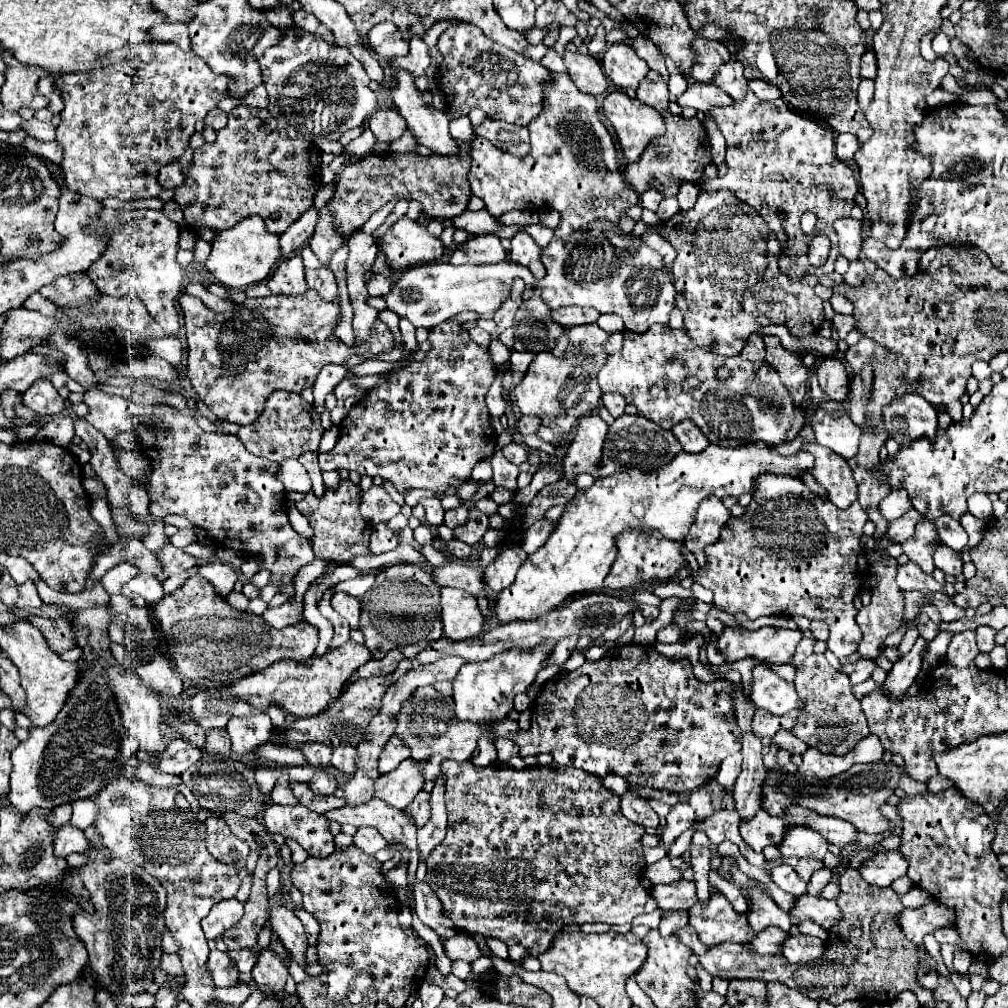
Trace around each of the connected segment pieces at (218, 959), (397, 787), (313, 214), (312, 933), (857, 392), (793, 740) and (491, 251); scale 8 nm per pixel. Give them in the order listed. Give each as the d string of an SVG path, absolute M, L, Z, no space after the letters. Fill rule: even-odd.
M211 950L205 966L207 966L207 970L209 970L209 974L211 974L217 987L231 987L239 980L239 972L231 960L227 958L227 952Z
M407 758L393 772L383 774L375 780L373 796L395 806L397 810L405 810L415 794L423 788L423 778L417 770L417 762Z
M311 208L311 210L307 210L307 214L303 214L303 218L299 218L299 222L293 222L287 228L287 232L281 234L279 246L281 246L281 254L283 256L293 254L295 250L299 250L303 244L309 242L311 234L315 230L317 218L319 218L319 212L315 208Z
M295 910L295 912L297 912L297 918L301 920L301 924L303 924L303 928L305 928L309 946L313 946L315 940L317 940L317 936L319 936L319 928L321 928L319 922L317 922L309 912L305 912L305 910Z
M863 366L863 370L855 374L855 380L851 384L851 400L849 400L851 420L859 426L865 426L867 420L865 406L869 404L871 390L873 390L873 370L871 366Z
M781 730L779 734L775 734L773 740L775 740L775 744L777 744L781 750L785 750L785 752L789 752L789 754L803 754L803 752L807 750L807 746L805 746L797 736L793 736L793 734L787 732L787 730Z
M492 233L479 234L475 238L469 238L465 244L461 244L459 248L455 248L455 252L451 254L449 262L459 266L459 264L499 264L503 262L505 250L501 246L501 240L497 235Z

